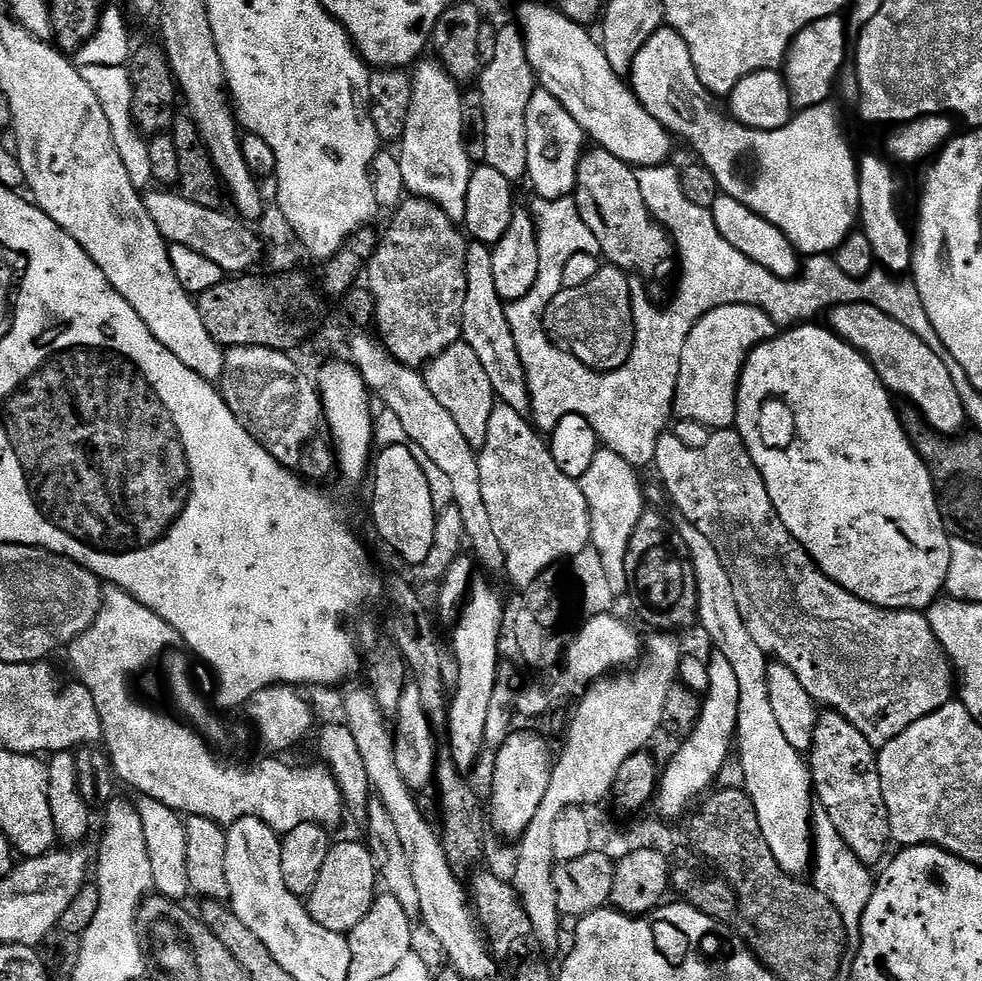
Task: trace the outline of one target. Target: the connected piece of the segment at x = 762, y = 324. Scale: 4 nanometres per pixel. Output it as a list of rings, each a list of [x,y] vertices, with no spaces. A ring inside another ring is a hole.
[[[726,304],[707,312],[690,330],[678,370],[676,397],[672,403],[681,420],[693,420],[711,430],[732,428],[736,423],[736,395],[746,358],[762,342],[778,335],[778,325],[761,308]]]

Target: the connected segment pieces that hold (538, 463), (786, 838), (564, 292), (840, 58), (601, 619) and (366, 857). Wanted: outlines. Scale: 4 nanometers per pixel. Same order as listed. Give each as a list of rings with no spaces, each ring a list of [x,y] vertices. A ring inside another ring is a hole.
[[[507,402],[497,403],[490,414],[490,430],[486,430],[486,442],[479,449],[478,457],[483,501],[489,508],[490,523],[505,554],[506,576],[514,583],[519,586],[533,584],[543,572],[555,569],[559,560],[567,561],[589,547],[592,538],[590,510],[579,483],[558,470],[551,447],[525,413],[517,412]]]
[[[691,526],[679,529],[680,537],[690,550],[694,566],[696,593],[698,594],[698,624],[713,640],[715,651],[721,652],[734,666],[738,674],[738,726],[736,727],[735,747],[740,752],[739,767],[742,769],[742,782],[748,797],[752,800],[758,814],[758,826],[766,844],[780,866],[791,876],[804,878],[809,875],[814,864],[814,845],[812,843],[812,817],[814,815],[814,785],[809,761],[790,742],[774,719],[770,707],[770,686],[768,685],[769,657],[750,638],[742,610],[738,610],[738,598],[734,596],[734,586],[720,552],[702,530]]]
[[[605,263],[598,270],[598,274],[594,274],[594,278],[586,282],[586,286],[561,288],[560,293],[548,303],[547,308],[543,309],[544,331],[552,337],[553,341],[566,346],[567,351],[578,357],[586,367],[596,372],[618,370],[630,358],[636,341],[637,324],[633,313],[634,291],[632,292],[631,286],[628,285],[628,280],[630,280],[629,273]]]
[[[843,15],[827,16],[806,26],[792,39],[782,75],[788,82],[788,93],[797,109],[812,108],[825,103],[836,84],[836,75],[844,64],[844,19]]]
[[[601,614],[585,619],[580,633],[573,640],[571,637],[562,657],[564,680],[570,687],[587,689],[597,680],[602,680],[625,666],[635,665],[641,659],[642,640],[636,637],[636,632],[630,625],[623,624],[618,617],[612,615],[616,614]]]
[[[352,840],[346,841],[345,844],[333,843],[326,854],[326,863],[322,865],[322,874],[318,874],[318,882],[314,882],[314,890],[306,898],[310,918],[314,918],[314,922],[318,922],[318,926],[326,926],[326,930],[331,932],[345,934],[352,932],[354,926],[358,926],[358,922],[362,922],[362,918],[366,918],[370,906],[377,898],[376,884],[378,888],[376,863],[367,843],[355,844]]]

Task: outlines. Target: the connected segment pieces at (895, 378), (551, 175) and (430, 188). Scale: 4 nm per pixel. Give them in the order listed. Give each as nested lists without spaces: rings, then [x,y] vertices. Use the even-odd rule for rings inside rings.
[[[843,304],[831,309],[830,327],[852,348],[867,356],[872,369],[880,375],[880,381],[897,397],[912,400],[911,407],[924,417],[924,423],[941,436],[955,437],[965,427],[962,398],[958,398],[958,386],[954,386],[952,369],[943,356],[934,354],[918,334],[906,330],[902,322],[882,314],[878,306],[869,304]]]
[[[537,90],[532,94],[532,101],[526,110],[526,150],[528,151],[527,183],[532,183],[532,188],[537,197],[548,200],[571,197],[576,190],[576,171],[580,157],[586,151],[586,133],[574,122],[572,115],[554,98],[554,94]]]
[[[427,58],[421,59],[415,65],[414,71],[411,73],[412,78],[412,101],[410,102],[410,114],[406,118],[406,130],[404,136],[398,142],[398,157],[402,168],[402,178],[404,179],[405,189],[413,196],[421,196],[423,200],[434,202],[440,207],[451,220],[460,222],[463,221],[466,214],[466,190],[470,186],[470,178],[472,177],[472,169],[474,161],[468,157],[468,148],[464,145],[464,100],[460,97],[462,92],[461,85],[450,78],[450,74],[439,64],[435,59]]]

